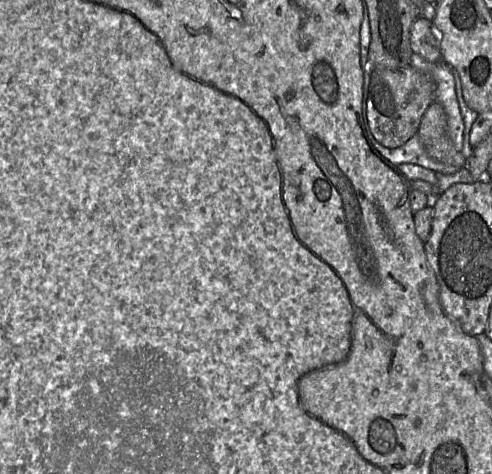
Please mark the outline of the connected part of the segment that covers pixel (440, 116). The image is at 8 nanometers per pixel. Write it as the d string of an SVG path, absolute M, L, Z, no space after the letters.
M433 102L424 113L421 123L418 128L418 136L424 146L427 154L437 162L444 163L446 165L456 166L456 167L466 167L466 158L461 152L458 152L451 141L447 115L441 104Z

